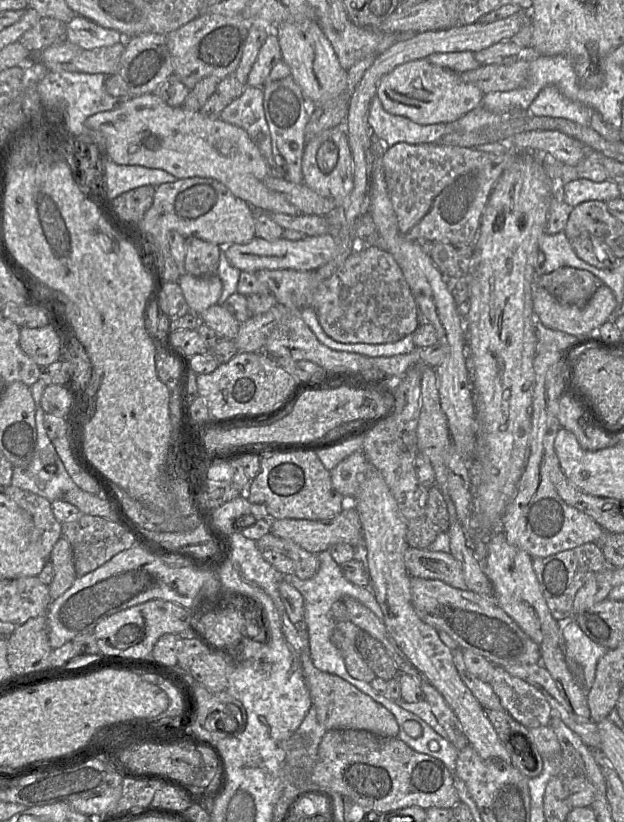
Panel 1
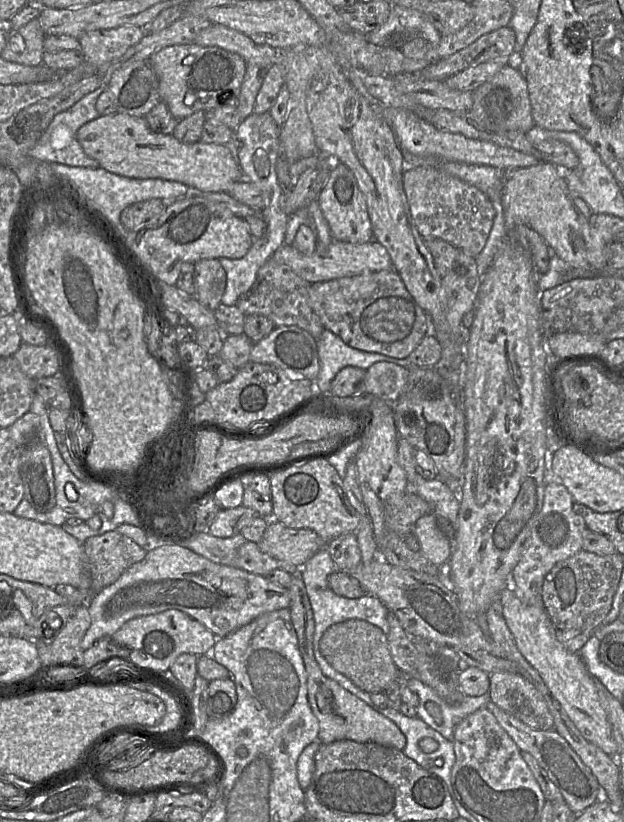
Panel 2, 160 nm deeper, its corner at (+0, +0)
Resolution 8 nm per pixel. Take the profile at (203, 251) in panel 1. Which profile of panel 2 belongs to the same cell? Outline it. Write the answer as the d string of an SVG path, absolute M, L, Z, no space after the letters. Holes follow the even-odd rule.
M203 259L194 264L197 300L215 311L221 304L226 287L226 273L218 259Z

